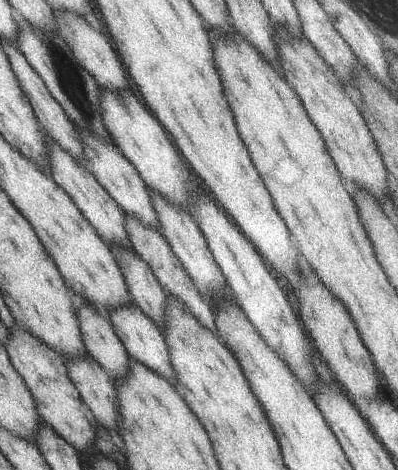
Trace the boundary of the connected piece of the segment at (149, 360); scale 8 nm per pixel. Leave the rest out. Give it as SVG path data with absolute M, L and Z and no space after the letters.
M126 305L110 311L107 315L109 321L113 324L118 338L122 341L127 355L137 363L151 368L157 375L168 379L174 386L177 386L177 379L173 371L168 347L165 343L161 328L148 318L136 305Z

